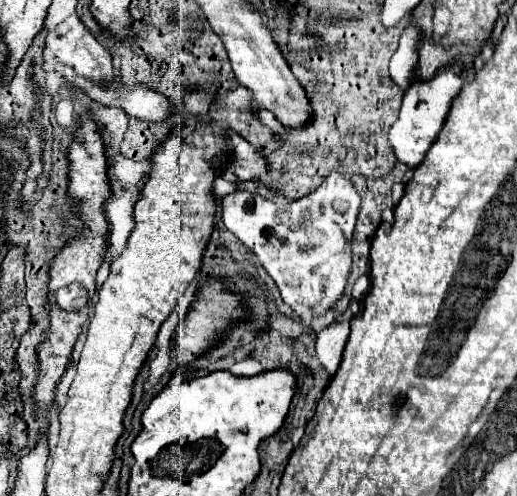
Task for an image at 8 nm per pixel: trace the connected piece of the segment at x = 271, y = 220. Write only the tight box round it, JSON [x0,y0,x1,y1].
[222,171,360,315]

